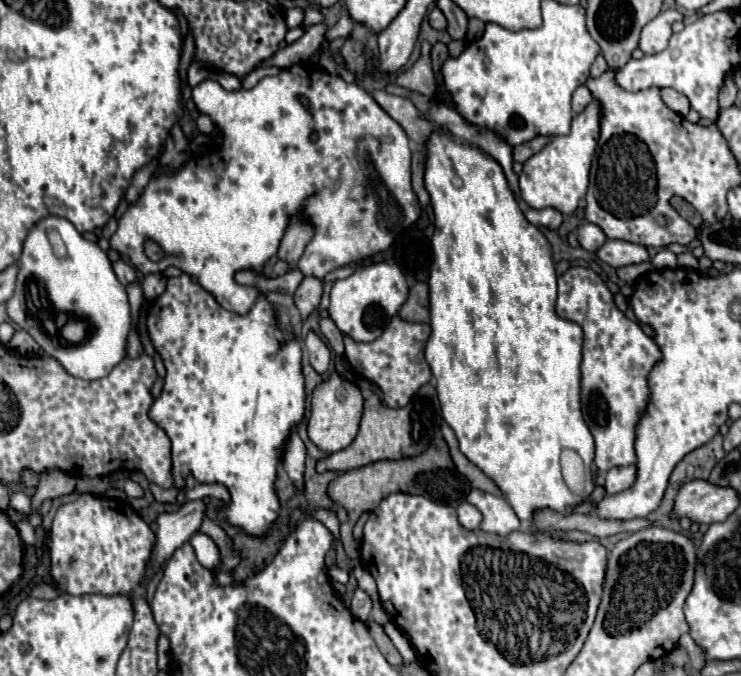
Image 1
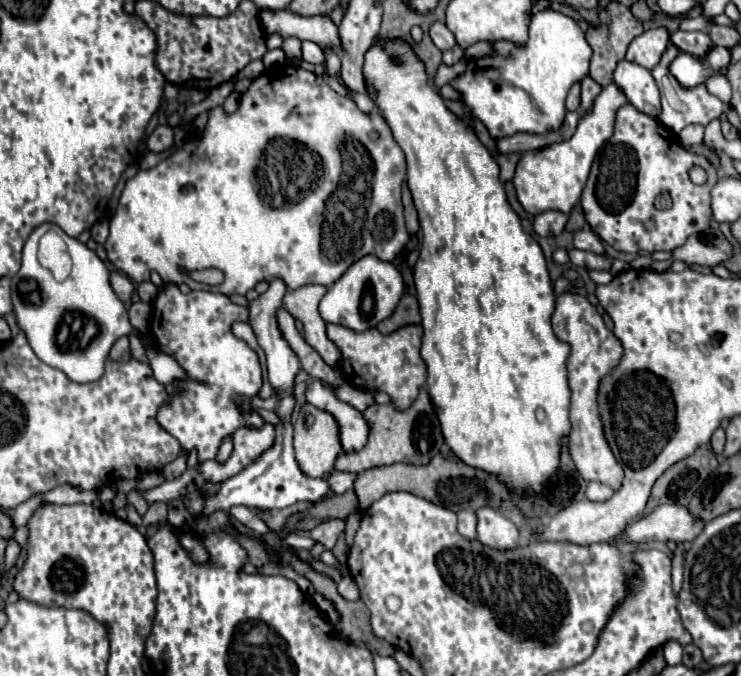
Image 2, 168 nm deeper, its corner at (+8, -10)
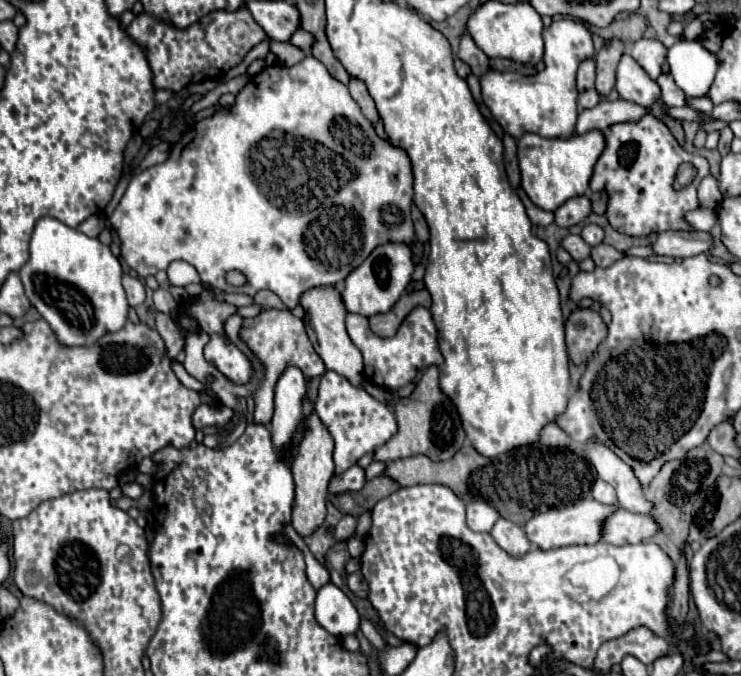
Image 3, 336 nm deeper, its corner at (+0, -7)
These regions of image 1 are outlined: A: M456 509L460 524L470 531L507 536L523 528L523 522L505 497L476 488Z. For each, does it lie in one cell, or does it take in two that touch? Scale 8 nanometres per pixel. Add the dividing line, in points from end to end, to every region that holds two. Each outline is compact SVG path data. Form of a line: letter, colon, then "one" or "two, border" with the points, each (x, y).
A: two, border (465, 501), (467, 500), (471, 503), (481, 514), (480, 531)

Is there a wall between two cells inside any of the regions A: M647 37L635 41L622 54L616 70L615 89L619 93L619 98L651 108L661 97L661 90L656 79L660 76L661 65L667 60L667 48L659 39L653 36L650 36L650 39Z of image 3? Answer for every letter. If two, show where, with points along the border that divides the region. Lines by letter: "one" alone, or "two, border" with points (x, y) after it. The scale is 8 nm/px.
A: two, border (627, 49), (639, 66), (655, 81)

